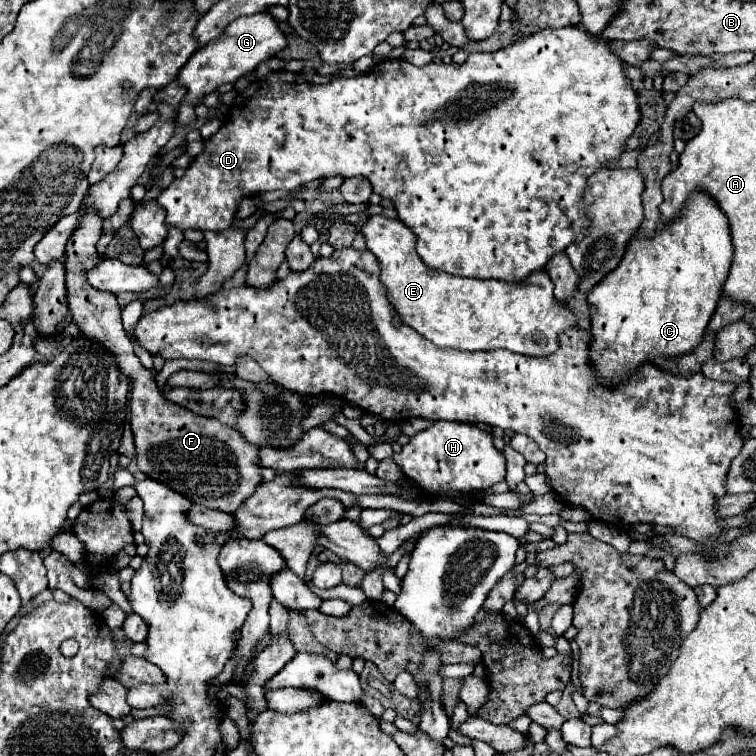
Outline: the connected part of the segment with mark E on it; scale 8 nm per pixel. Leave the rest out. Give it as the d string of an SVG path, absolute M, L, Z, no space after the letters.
M373 215L361 227L361 233L367 241L367 249L377 257L381 269L381 283L387 289L387 299L395 311L399 311L399 319L421 333L437 347L455 347L463 351L491 351L491 349L509 349L513 353L543 357L551 355L559 347L559 335L569 327L577 325L577 317L569 307L561 307L553 297L553 283L545 271L533 273L529 279L521 283L505 283L495 279L465 279L447 275L435 269L427 269L427 265L419 259L415 251L415 235L411 229L403 227L399 219L387 219L383 215Z

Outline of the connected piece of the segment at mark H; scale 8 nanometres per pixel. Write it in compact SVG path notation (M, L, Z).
M437 421L433 427L411 437L401 453L393 455L393 461L403 469L405 477L419 485L419 489L433 495L447 495L453 491L485 491L505 479L503 453L495 449L487 431L481 431L469 423Z

